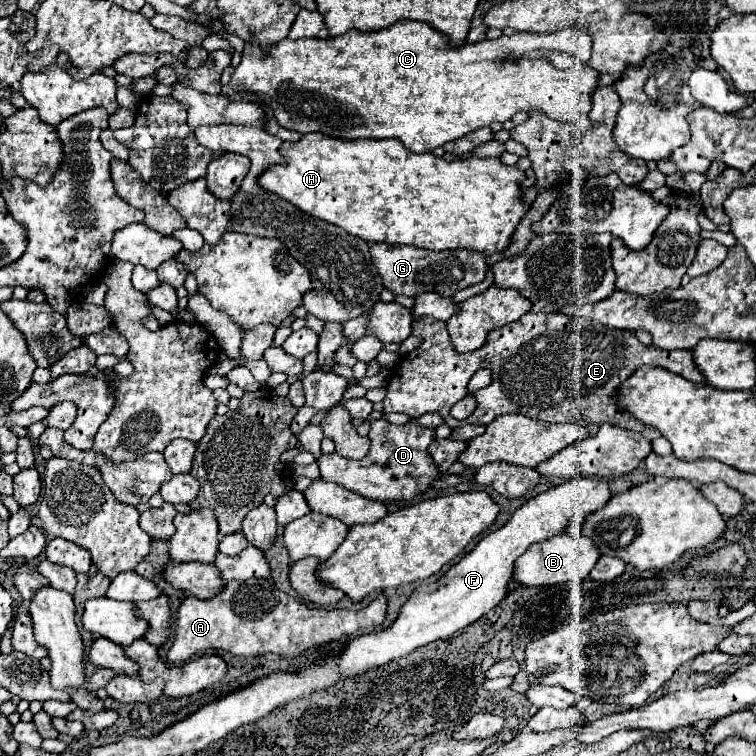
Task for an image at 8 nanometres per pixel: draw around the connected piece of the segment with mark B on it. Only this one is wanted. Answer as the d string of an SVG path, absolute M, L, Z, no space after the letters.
M564 532L552 536L550 540L542 540L532 544L516 562L514 562L514 582L520 586L550 586L550 584L564 584L564 582L578 582L586 580L590 570L594 568L596 560L600 558L598 546L584 536L568 536Z

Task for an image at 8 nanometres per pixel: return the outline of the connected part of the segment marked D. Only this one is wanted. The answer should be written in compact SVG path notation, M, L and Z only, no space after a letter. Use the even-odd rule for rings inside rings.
M372 420L368 434L372 448L370 456L364 460L350 460L336 452L322 454L316 458L320 476L328 482L340 484L352 492L360 492L366 498L374 500L410 500L416 494L424 492L434 478L440 476L438 468L428 456L428 444L434 440L434 430L422 428L416 422L390 424L386 420ZM358 482L358 484L356 484Z

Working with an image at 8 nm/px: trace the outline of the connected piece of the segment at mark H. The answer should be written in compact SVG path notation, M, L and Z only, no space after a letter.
M322 132L314 134L304 134L298 142L283 142L280 153L286 160L286 164L274 164L258 176L258 184L272 192L278 194L280 198L288 200L296 208L302 208L302 212L326 220L330 224L336 224L344 228L346 232L366 240L366 242L388 242L388 244L410 244L418 248L428 248L428 250L456 250L456 248L468 248L468 250L478 250L484 252L486 256L492 256L494 252L506 250L510 244L510 234L516 230L518 222L522 216L528 212L522 198L520 198L520 186L518 180L524 178L524 172L520 172L516 166L506 166L500 158L470 158L470 160L444 160L434 154L414 154L400 140L370 140L370 138L360 138L360 140L342 140L342 138L330 138Z

